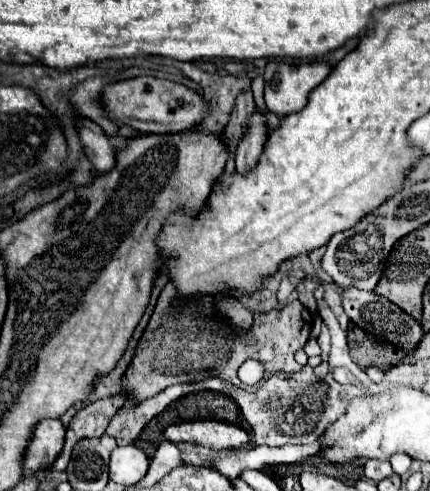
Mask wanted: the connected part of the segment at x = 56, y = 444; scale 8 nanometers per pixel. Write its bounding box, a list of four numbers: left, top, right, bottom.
[24,419,66,475]

